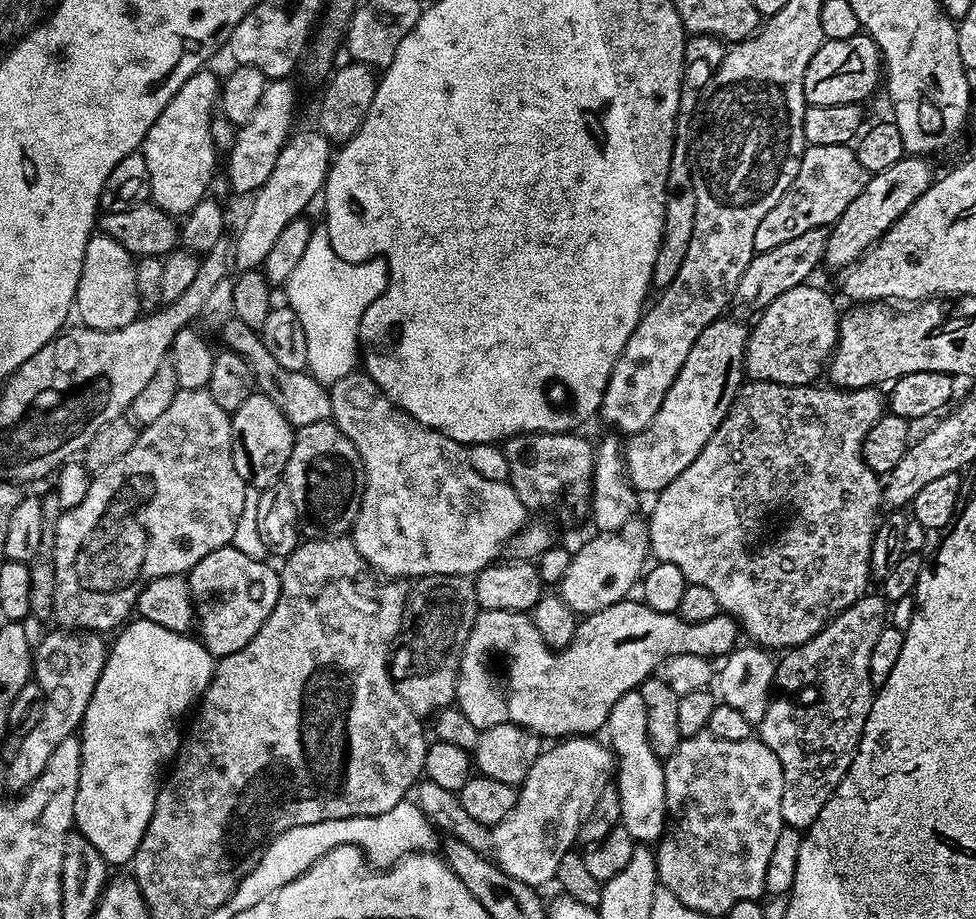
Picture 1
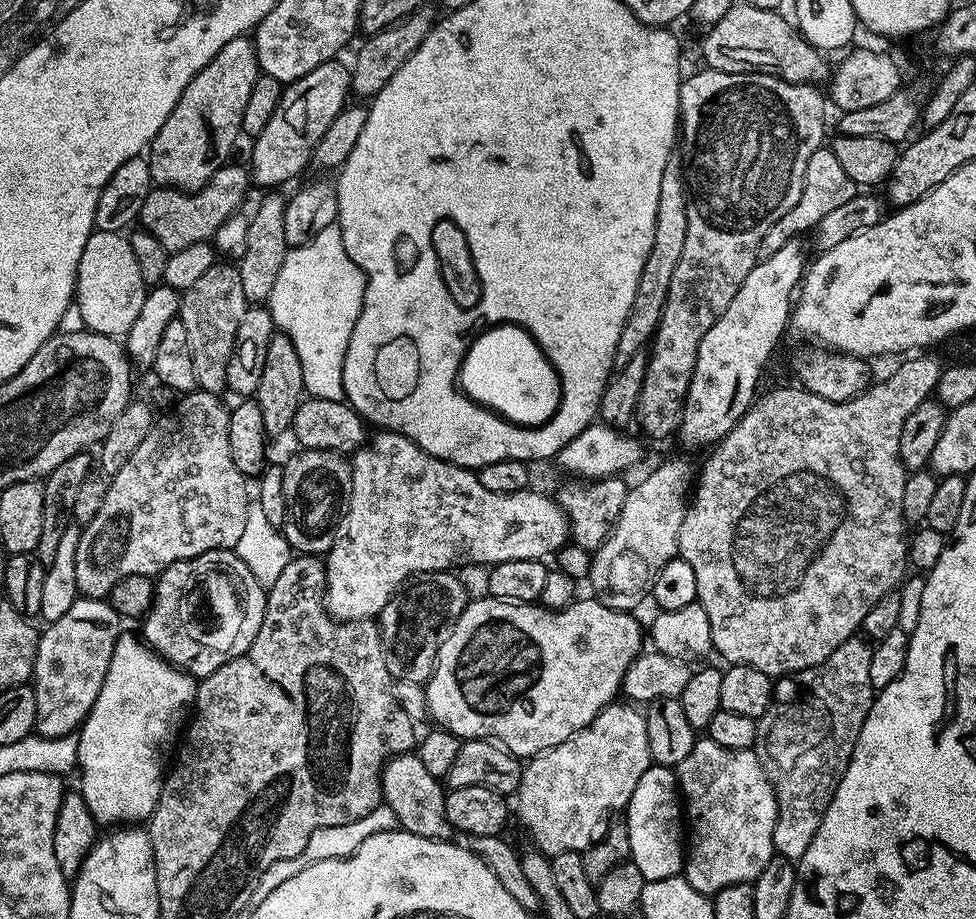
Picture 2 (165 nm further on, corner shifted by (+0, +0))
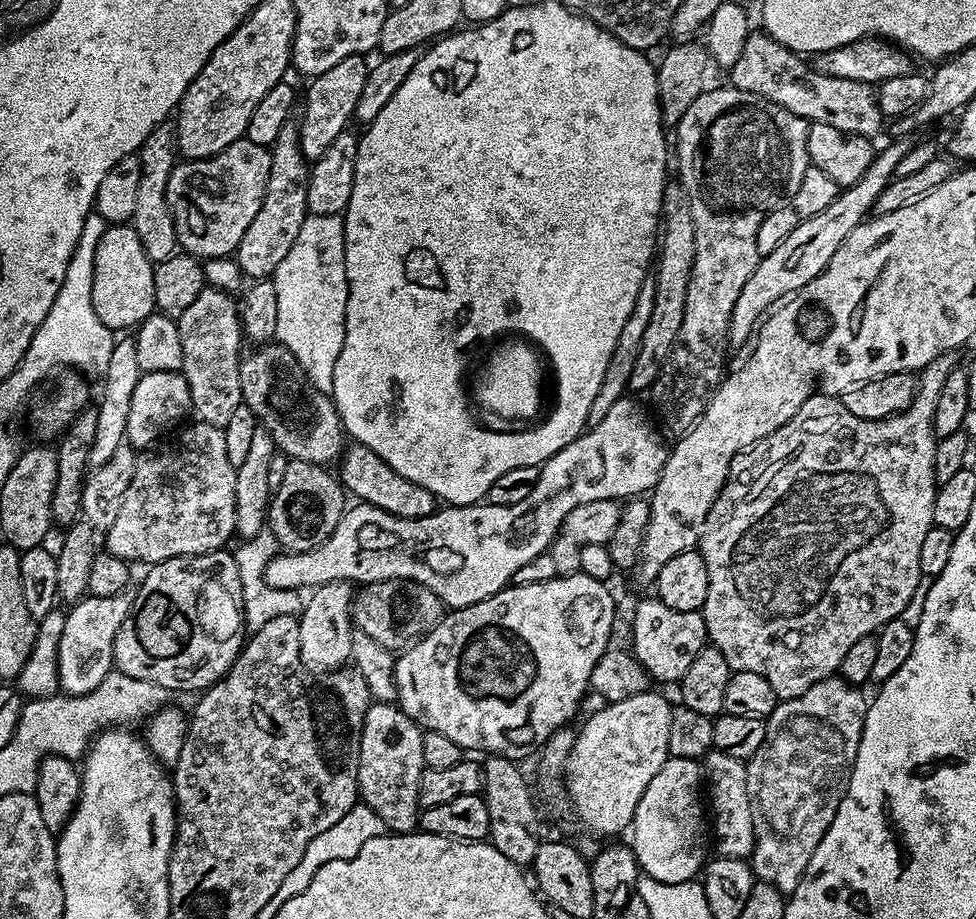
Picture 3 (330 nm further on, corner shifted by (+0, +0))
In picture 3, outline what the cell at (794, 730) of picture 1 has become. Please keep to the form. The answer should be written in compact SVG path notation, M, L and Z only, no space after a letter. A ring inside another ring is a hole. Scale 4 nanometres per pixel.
M834 675L826 677L822 682L818 682L814 686L810 686L810 690L806 690L806 694L798 694L798 698L779 701L766 721L768 729L766 730L763 748L759 748L751 760L747 761L748 793L752 795L752 806L756 811L756 840L752 844L752 855L750 857L752 875L756 880L761 880L770 886L774 886L779 892L790 894L798 886L806 866L810 866L810 858L814 858L814 850L818 850L818 842L822 842L826 830L830 830L830 822L834 822L834 814L838 810L841 798L844 797L844 791L848 788L848 779L856 761L858 742L862 738L862 730L864 729L870 703L869 697L867 695L864 697L860 692L863 691L859 687L849 684L847 680L839 675Z

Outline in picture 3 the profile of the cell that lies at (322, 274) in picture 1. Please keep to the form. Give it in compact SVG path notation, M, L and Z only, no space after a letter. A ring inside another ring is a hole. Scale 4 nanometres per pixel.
M307 215L302 222L302 226L298 230L298 238L294 242L294 246L290 246L290 254L286 254L286 258L282 258L282 266L278 266L274 277L276 285L276 293L278 294L278 326L276 327L276 340L286 350L290 350L290 354L294 354L294 358L298 358L298 366L302 366L302 370L306 370L306 378L310 378L310 382L314 382L314 386L318 386L318 390L331 393L334 386L334 362L338 362L338 354L342 354L342 342L346 338L346 302L348 301L348 279L346 278L346 250L344 249L344 217L339 216L314 216Z

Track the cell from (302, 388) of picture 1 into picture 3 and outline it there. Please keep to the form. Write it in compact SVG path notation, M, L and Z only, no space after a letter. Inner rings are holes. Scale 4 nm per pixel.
M353 443L345 447L342 459L339 461L338 479L344 485L347 495L365 504L373 504L376 508L386 510L402 518L426 518L438 511L438 501L430 490L410 482L410 478L402 478L389 464L382 462L374 450L366 446Z

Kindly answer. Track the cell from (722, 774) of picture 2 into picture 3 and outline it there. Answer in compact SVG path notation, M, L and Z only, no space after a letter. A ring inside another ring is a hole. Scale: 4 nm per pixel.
M713 750L703 757L702 776L706 781L706 800L711 812L710 832L716 835L717 853L739 860L751 857L752 844L756 840L756 817L752 795L748 793L747 763L730 758L730 754L725 752Z

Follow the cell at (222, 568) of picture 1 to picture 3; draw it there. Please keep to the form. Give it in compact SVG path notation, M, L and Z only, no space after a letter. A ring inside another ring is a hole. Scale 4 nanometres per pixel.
M221 550L219 552L203 552L201 556L175 556L169 560L164 560L160 564L151 565L147 569L144 581L140 584L140 589L135 589L130 606L130 614L126 614L126 622L118 630L114 638L114 652L112 663L115 671L122 674L130 674L130 678L138 678L142 682L154 682L154 686L162 686L168 689L169 693L176 692L196 692L207 690L224 677L232 669L232 663L240 655L242 647L242 636L240 640L240 628L245 627L244 610L240 603L240 579L238 578L238 566L235 555L231 551Z

